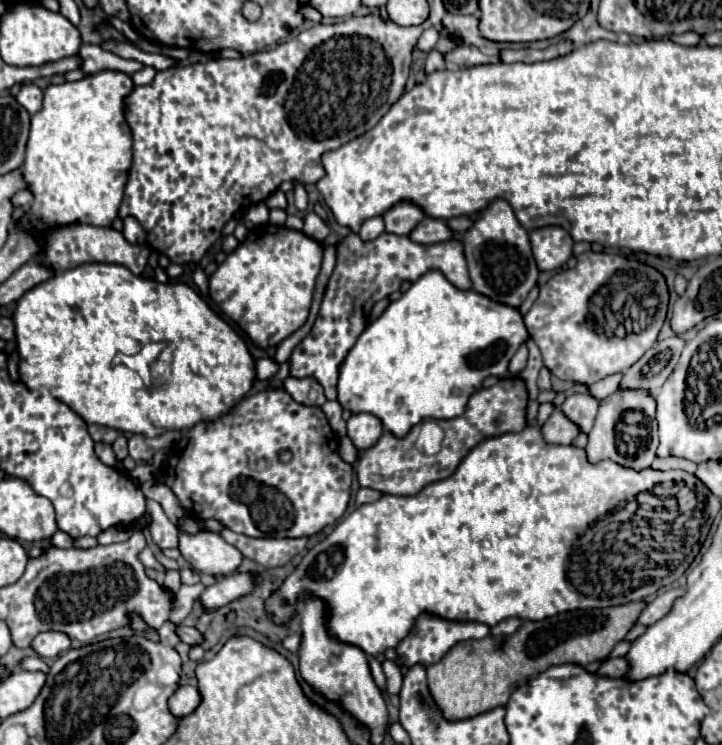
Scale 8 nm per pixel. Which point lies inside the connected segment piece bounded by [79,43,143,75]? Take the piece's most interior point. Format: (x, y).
(95, 58)

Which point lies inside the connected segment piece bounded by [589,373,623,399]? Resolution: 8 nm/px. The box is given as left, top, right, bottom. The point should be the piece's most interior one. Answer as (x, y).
(602, 388)

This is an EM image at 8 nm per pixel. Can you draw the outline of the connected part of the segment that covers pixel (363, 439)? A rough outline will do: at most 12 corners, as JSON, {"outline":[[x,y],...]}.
{"outline":[[355,413],[347,435],[357,449],[377,443],[383,425],[371,413]]}

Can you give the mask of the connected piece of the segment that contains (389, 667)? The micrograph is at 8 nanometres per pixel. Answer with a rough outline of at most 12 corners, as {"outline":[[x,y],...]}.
{"outline":[[389,659],[383,663],[387,679],[387,693],[397,695],[401,691],[403,675]]}

